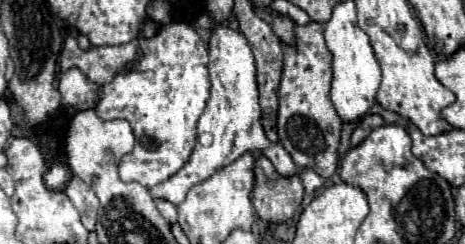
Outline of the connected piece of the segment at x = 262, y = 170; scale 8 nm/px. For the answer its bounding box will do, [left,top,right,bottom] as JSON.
[251,153,303,221]

